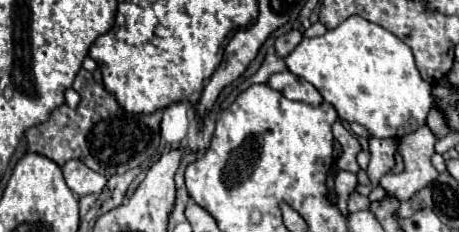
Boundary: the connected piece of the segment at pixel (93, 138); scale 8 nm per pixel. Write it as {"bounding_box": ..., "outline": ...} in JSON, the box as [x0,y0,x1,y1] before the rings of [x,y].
{"bounding_box":[26,69,162,177],"outline":[[[80,69],[74,85],[72,85],[82,101],[76,109],[70,109],[68,105],[60,105],[54,109],[48,121],[30,127],[26,131],[26,141],[28,141],[28,151],[40,153],[58,165],[64,165],[70,159],[80,159],[84,161],[90,169],[112,177],[112,175],[122,175],[146,161],[160,145],[160,119],[162,111],[154,111],[150,115],[136,115],[136,113],[126,113],[118,105],[112,93],[104,89],[102,83],[94,79],[94,75],[86,69]]]}

